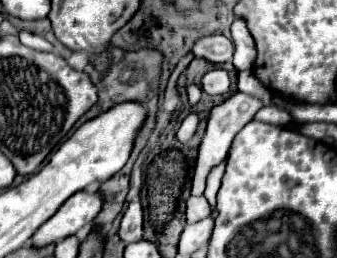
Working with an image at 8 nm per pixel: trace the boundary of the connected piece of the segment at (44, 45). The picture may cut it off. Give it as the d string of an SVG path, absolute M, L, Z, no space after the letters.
M19 32L19 40L29 46L29 48L35 48L35 50L45 50L45 52L51 52L53 46L43 38L43 36L37 36L37 34L31 34L31 32Z

